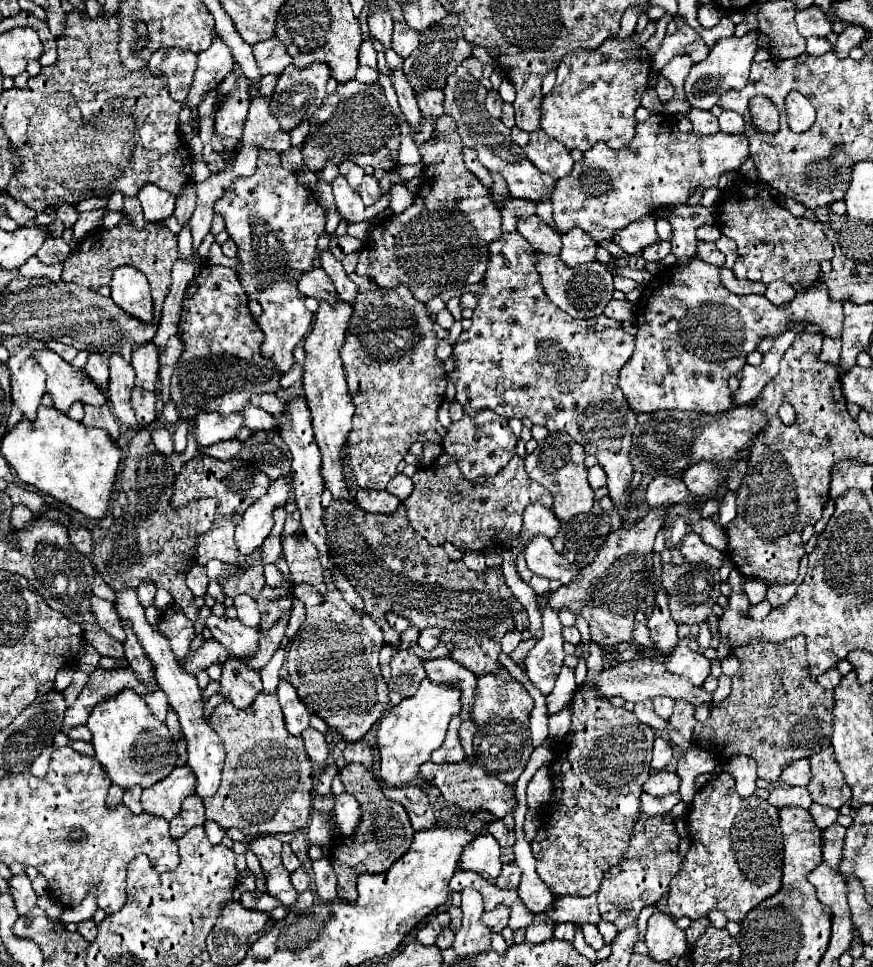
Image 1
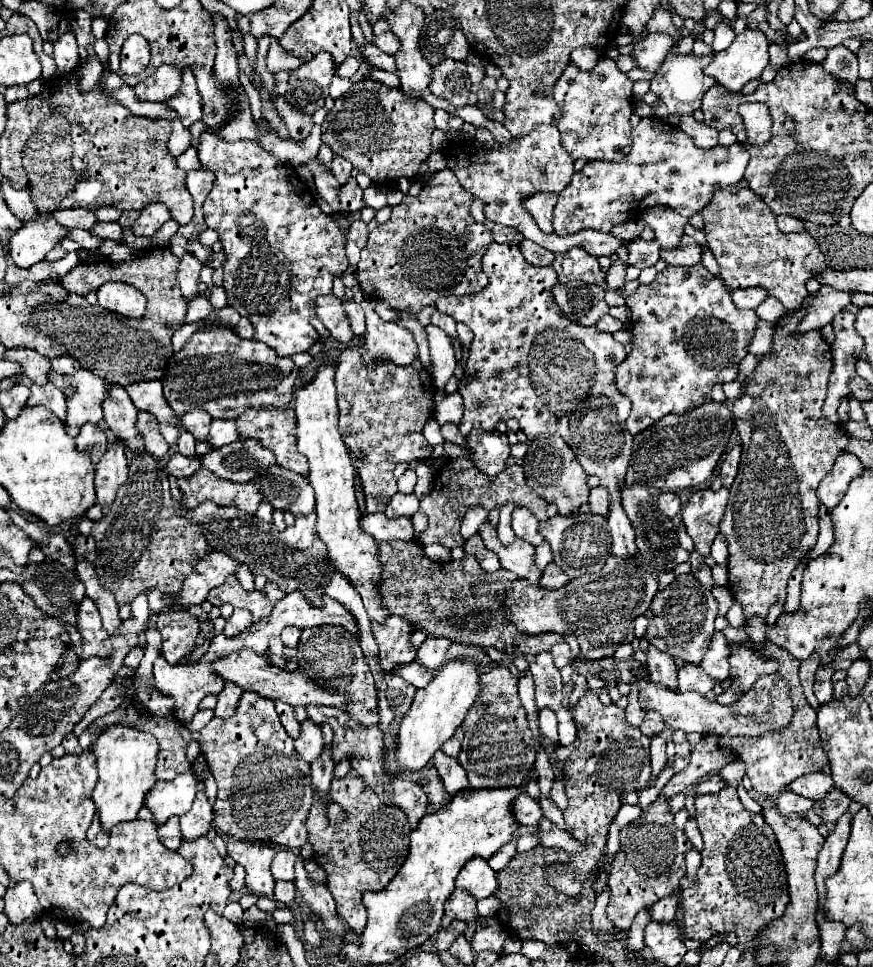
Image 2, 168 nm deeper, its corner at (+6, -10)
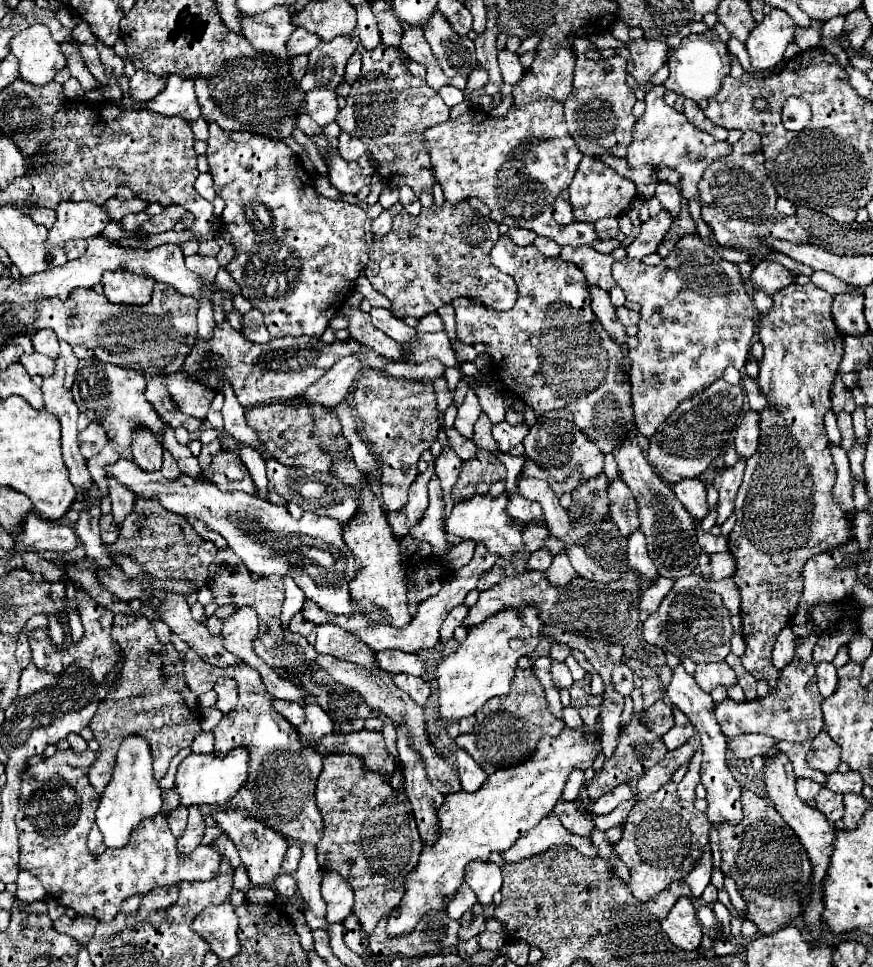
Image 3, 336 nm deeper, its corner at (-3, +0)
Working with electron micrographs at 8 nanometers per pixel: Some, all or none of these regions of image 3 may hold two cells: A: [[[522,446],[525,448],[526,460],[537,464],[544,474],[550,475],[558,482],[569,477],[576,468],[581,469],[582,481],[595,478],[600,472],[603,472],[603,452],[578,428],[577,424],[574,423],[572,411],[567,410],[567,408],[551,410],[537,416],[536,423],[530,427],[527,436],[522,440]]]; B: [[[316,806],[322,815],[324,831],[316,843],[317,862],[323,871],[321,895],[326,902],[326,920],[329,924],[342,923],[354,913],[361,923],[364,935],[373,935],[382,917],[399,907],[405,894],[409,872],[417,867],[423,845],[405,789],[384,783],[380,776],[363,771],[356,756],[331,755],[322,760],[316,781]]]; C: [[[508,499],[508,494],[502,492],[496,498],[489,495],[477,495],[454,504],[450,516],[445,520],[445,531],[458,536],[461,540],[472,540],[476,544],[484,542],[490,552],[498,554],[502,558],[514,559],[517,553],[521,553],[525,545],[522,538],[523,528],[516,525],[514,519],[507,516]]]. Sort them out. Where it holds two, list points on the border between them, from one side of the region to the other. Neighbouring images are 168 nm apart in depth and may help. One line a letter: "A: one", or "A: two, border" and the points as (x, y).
A: one
B: two, border (323, 872), (332, 869), (337, 871), (347, 881), (354, 895), (353, 912)
C: one

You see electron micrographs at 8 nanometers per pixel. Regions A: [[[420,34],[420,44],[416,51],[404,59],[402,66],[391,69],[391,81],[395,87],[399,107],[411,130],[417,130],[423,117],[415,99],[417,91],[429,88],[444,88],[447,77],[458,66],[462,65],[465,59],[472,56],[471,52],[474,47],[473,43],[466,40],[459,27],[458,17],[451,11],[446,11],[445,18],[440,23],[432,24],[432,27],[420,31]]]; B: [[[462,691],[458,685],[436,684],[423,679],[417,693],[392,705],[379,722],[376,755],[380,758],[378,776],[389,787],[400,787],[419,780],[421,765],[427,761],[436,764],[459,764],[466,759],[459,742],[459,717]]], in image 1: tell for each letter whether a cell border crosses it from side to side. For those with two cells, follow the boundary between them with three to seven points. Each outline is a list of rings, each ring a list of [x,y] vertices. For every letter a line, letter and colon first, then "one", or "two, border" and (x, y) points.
A: two, border (402, 66), (404, 74), (415, 93)
B: two, border (457, 715), (448, 723), (445, 737), (439, 747), (430, 755), (431, 760)

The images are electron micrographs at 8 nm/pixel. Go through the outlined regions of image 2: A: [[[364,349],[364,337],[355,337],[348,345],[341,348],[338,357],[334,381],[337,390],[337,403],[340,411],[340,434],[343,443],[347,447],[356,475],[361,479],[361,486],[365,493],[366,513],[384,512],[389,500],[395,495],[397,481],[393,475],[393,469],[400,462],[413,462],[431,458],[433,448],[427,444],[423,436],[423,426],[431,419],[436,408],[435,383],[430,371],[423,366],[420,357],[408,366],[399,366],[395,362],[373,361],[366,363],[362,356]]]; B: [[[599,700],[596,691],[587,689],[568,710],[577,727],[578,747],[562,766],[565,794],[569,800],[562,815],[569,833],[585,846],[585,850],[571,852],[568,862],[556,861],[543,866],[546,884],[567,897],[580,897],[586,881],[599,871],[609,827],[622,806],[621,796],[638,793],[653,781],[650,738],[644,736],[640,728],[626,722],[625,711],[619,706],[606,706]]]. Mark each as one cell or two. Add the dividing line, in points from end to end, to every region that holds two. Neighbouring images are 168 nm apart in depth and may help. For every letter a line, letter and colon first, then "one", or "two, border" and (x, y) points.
A: one
B: one

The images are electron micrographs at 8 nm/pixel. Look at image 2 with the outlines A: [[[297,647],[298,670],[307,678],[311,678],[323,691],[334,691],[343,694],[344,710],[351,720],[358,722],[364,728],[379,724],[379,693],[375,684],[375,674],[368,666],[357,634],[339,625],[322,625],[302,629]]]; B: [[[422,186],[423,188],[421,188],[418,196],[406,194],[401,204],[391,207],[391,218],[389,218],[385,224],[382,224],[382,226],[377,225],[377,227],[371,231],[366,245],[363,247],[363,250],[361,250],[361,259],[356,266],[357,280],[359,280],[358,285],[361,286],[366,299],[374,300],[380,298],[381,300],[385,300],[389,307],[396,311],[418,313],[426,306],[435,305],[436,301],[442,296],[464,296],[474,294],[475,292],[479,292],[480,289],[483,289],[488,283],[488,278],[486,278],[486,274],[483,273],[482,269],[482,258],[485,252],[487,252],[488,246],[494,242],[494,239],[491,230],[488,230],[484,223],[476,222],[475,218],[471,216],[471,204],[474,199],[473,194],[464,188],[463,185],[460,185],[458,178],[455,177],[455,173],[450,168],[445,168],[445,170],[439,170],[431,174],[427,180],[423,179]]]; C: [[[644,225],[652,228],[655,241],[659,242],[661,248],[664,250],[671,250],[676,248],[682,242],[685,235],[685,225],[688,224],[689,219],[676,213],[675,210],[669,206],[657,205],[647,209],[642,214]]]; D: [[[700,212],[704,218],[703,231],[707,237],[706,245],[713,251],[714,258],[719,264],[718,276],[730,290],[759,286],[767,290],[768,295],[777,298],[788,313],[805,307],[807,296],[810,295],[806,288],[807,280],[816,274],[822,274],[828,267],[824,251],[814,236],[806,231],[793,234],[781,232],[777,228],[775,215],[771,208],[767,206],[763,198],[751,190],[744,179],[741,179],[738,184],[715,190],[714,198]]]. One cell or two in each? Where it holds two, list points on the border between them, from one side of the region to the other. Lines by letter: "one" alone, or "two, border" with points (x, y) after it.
A: one
B: one
C: one
D: one

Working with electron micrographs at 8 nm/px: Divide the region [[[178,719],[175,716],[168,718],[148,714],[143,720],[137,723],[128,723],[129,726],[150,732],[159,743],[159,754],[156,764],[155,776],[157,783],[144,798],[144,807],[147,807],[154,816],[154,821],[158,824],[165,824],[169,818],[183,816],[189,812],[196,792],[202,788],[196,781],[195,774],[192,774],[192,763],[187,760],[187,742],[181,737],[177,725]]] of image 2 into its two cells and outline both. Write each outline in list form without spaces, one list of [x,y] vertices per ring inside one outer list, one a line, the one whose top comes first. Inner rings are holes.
[[[148,714],[129,726],[150,732],[159,743],[159,754],[155,776],[157,781],[173,781],[178,775],[191,771],[192,763],[187,760],[187,742],[181,737],[175,716],[168,718]]]
[[[192,771],[178,775],[173,781],[159,780],[146,794],[144,807],[153,814],[158,825],[165,824],[169,818],[189,812],[200,788]]]

